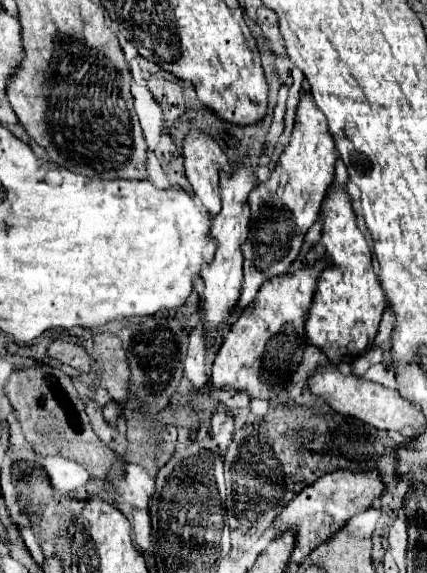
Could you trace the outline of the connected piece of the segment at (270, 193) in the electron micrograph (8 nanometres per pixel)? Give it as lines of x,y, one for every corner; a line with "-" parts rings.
302,91
300,103
296,107
296,119
294,119
290,145
282,151
270,179
266,183
256,185
254,191
250,193
252,219
250,219
248,239
242,245
244,285
242,285
242,295
240,295
238,307
234,309
234,315
242,313
242,309
246,309
252,303
260,285
266,279
286,273
290,265
294,263
302,247
306,231
318,219
322,201
334,179
336,159
338,159
338,151
328,133
326,117
314,105
312,97
306,91

